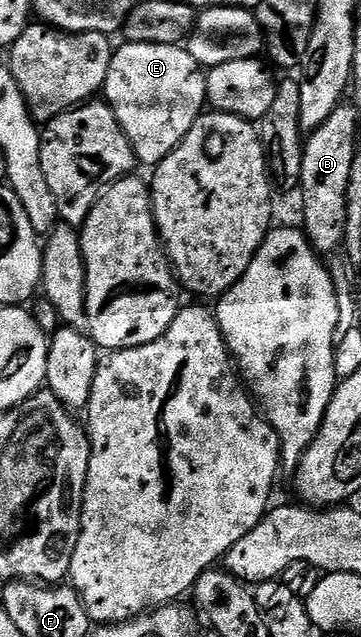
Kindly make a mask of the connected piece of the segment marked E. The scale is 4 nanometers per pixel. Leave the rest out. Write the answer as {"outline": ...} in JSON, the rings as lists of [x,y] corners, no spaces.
{"outline":[[[122,43],[122,48],[118,47],[111,58],[111,66],[107,70],[107,78],[105,79],[105,87],[103,89],[104,103],[108,104],[113,109],[115,118],[119,122],[121,129],[127,134],[127,138],[133,147],[133,153],[137,156],[137,164],[149,164],[155,166],[159,162],[163,162],[163,158],[167,158],[167,154],[174,152],[179,146],[179,142],[183,142],[183,138],[191,130],[191,126],[195,126],[195,122],[200,118],[207,108],[205,99],[205,78],[206,73],[203,71],[200,64],[195,62],[195,58],[191,58],[188,47],[180,44],[130,44]]]}

